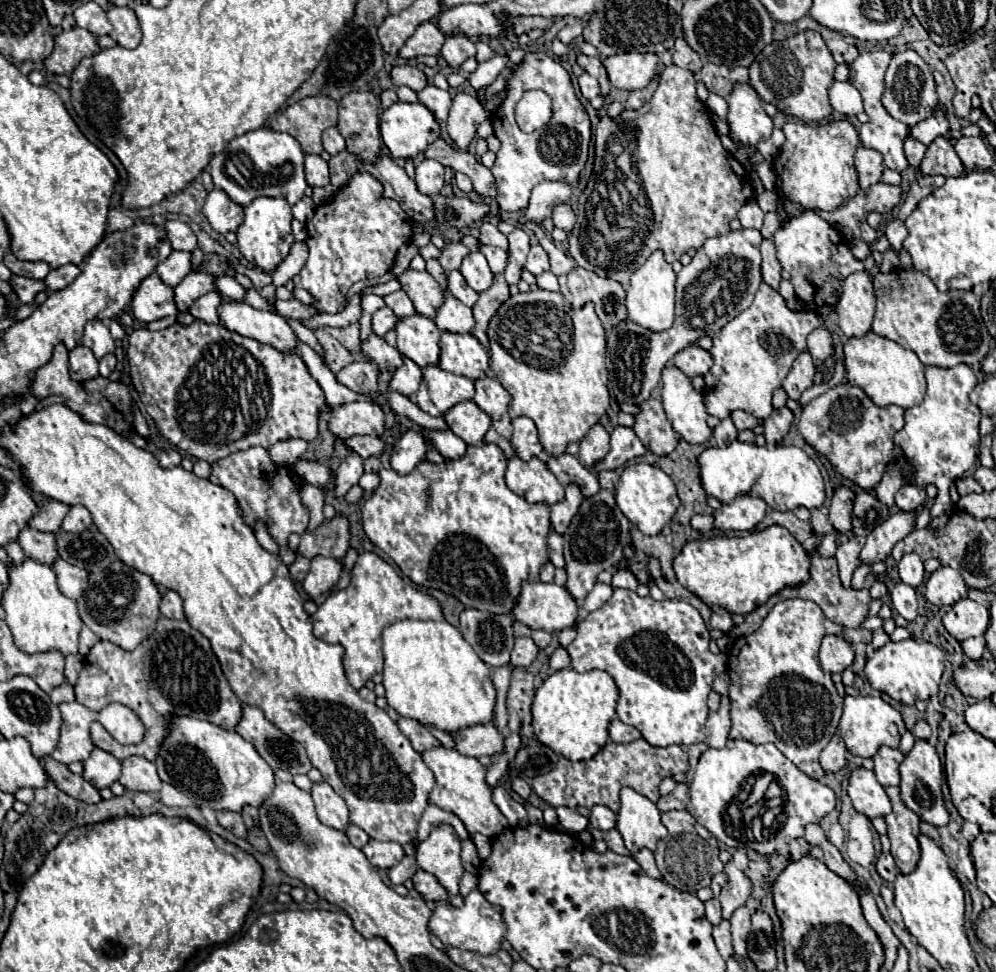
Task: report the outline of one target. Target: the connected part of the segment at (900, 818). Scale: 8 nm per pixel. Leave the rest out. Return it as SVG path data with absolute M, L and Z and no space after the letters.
M889 786L885 788L891 804L893 804L893 812L889 816L885 816L887 822L887 830L889 830L889 840L891 840L891 854L895 858L897 870L901 874L909 874L913 872L913 868L917 866L919 860L919 816L915 812L911 812L899 798L899 788L897 786Z

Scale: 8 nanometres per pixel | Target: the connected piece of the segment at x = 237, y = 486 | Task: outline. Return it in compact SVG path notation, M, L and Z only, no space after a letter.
M249 448L243 452L229 454L227 458L213 462L211 468L213 470L209 480L217 486L227 488L235 496L241 510L241 518L251 528L261 522L279 546L287 546L289 534L303 534L307 530L309 510L301 502L301 482L293 476L291 466L275 464L267 448Z

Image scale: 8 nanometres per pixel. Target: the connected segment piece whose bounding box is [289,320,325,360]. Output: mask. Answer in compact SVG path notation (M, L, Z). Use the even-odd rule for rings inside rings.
M289 320L289 324L293 326L293 330L295 330L295 334L297 334L297 338L303 342L303 344L307 344L307 346L311 346L317 354L319 354L319 358L321 360L325 360L325 352L323 352L323 346L317 342L317 338L315 338L315 334L313 334L313 330L309 330L309 328L305 328L299 320Z

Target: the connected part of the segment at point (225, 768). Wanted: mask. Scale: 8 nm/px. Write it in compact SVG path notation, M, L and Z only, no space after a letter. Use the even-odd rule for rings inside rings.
M189 716L171 718L171 732L159 750L155 766L161 780L177 786L193 806L211 808L215 812L241 812L243 806L259 808L275 788L275 772L253 744L243 740L237 732Z

